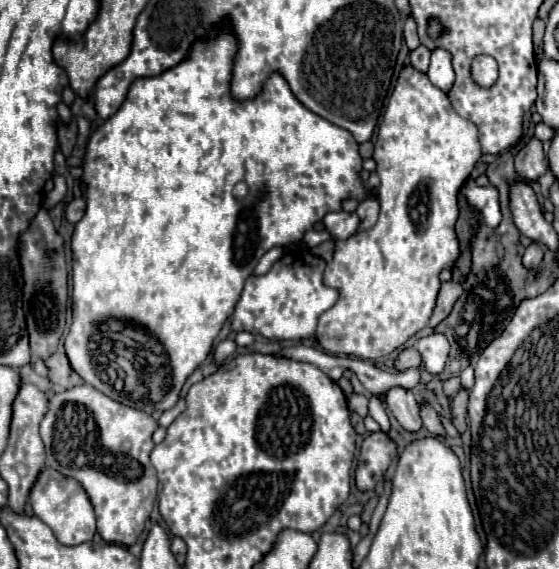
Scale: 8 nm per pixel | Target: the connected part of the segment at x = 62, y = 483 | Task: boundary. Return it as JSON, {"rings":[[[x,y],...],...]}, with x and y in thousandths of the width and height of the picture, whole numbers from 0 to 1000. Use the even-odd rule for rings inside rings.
{"rings":[[[82,822],[68,840],[68,851],[54,865],[54,886],[57,886],[61,903],[75,917],[82,917],[89,924],[89,931],[97,935],[97,942],[104,946],[104,953],[111,953],[118,960],[136,960],[136,956],[157,953],[172,938],[172,907],[168,907],[165,886],[154,872],[150,858],[129,840],[114,840],[111,833]]]}

